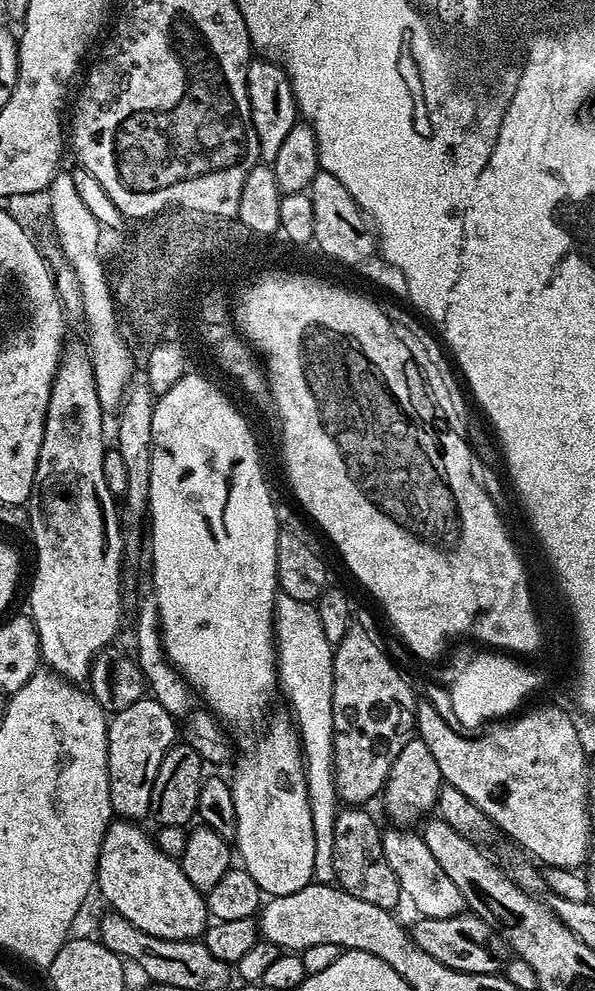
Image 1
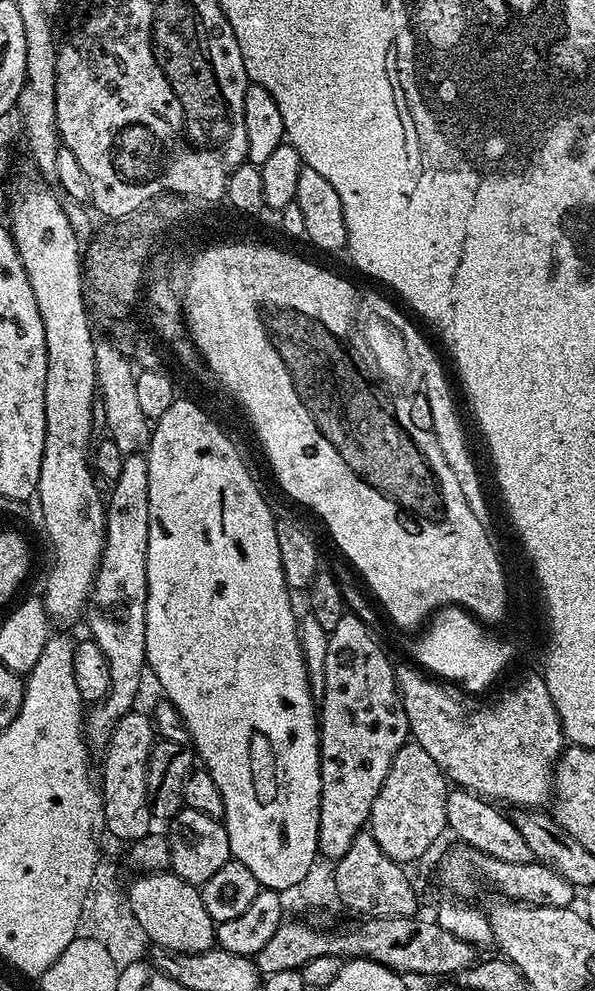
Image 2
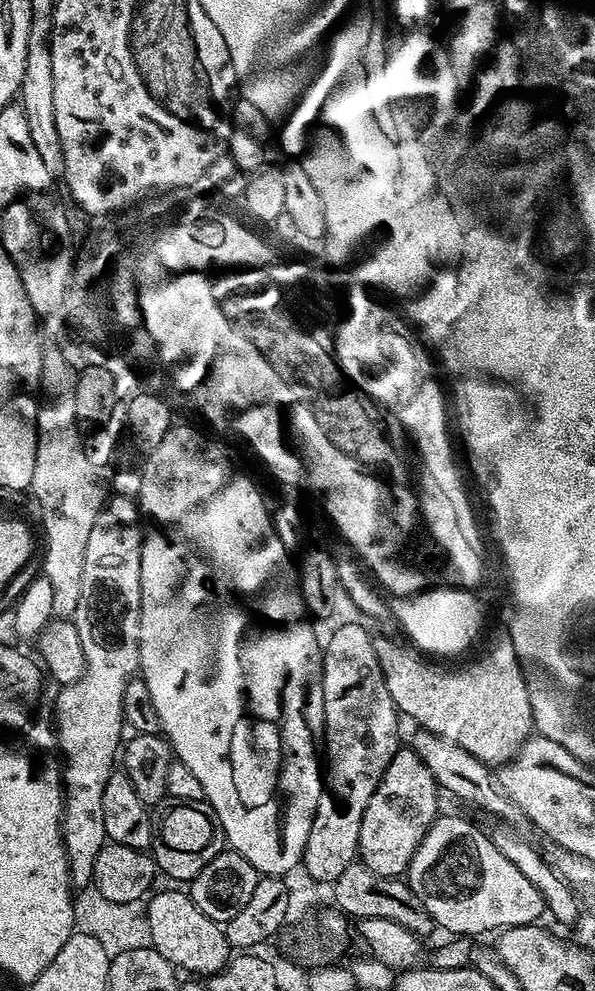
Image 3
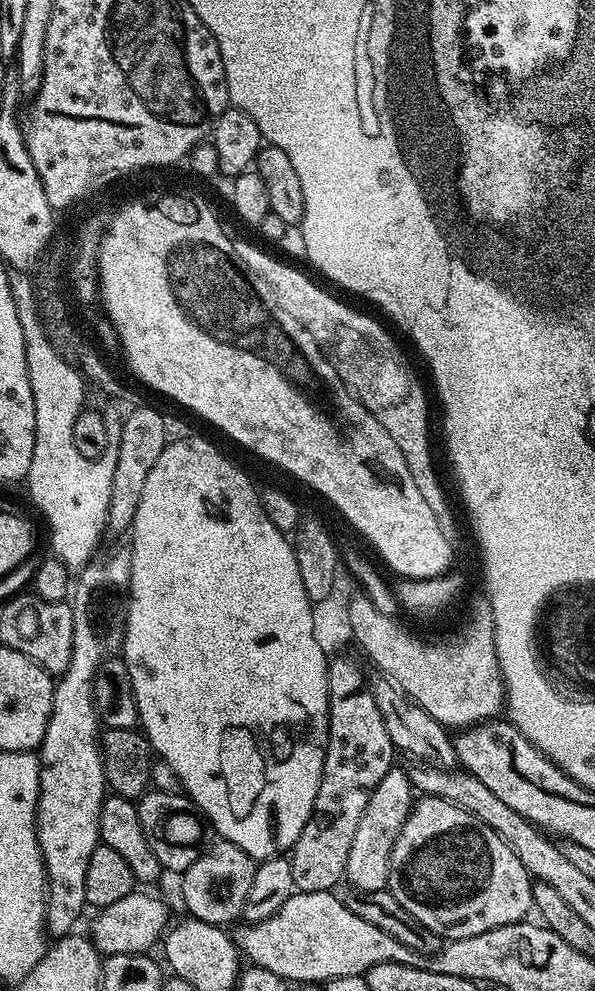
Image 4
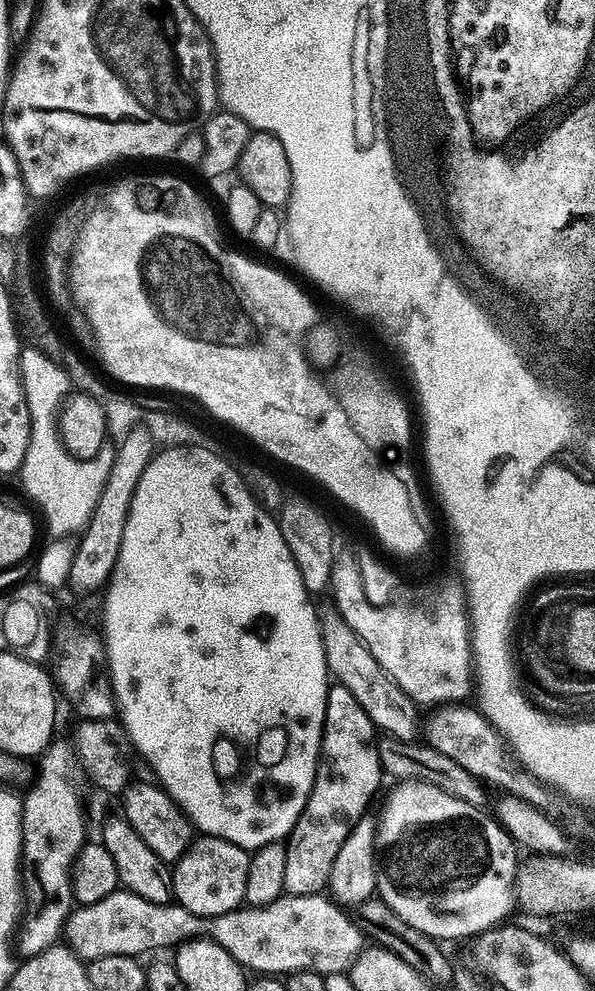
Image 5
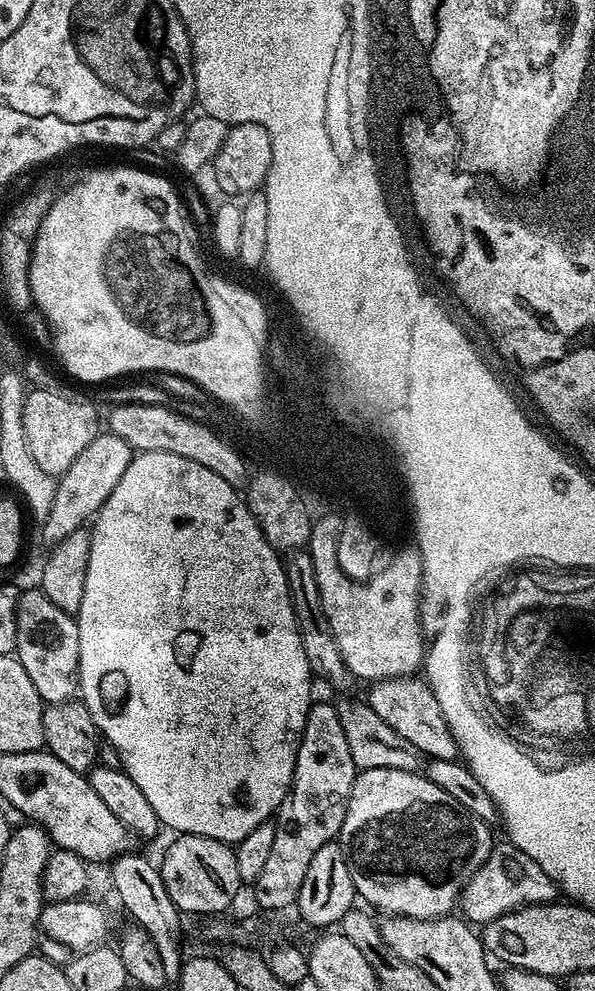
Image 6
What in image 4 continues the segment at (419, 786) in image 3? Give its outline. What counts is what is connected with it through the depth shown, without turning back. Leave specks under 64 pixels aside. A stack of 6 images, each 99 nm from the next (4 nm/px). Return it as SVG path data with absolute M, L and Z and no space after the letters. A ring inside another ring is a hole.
M394 766L388 771L385 778L382 778L378 786L372 791L371 798L363 811L362 819L358 822L354 841L351 842L350 853L347 854L345 877L361 893L387 889L390 880L390 854L416 800L416 792L412 787L407 771L399 768Z

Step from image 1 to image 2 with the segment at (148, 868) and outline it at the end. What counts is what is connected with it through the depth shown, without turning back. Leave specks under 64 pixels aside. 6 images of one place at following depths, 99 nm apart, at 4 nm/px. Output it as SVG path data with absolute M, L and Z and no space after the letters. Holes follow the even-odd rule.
M170 870L140 874L135 878L137 880L126 888L126 897L130 910L137 916L138 922L142 924L145 934L153 945L168 948L170 951L204 952L216 944L216 924L210 918L210 914L206 914L206 906L202 906L200 889L197 885L187 884Z

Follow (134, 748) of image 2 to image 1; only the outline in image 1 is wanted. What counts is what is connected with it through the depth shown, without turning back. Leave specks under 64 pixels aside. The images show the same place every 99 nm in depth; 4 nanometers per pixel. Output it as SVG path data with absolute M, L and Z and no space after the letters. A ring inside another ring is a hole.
M151 698L134 702L126 710L115 713L108 721L108 777L110 778L110 802L112 811L117 817L129 822L143 821L143 816L150 813L150 794L154 790L154 778L158 778L158 766L162 758L178 740L177 717L169 714L160 703Z

